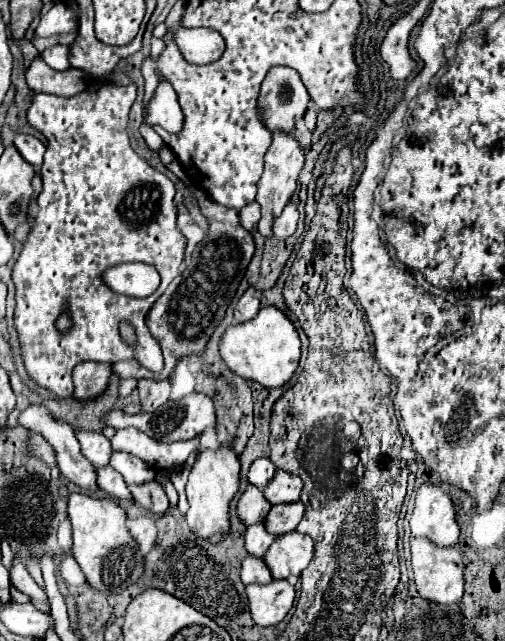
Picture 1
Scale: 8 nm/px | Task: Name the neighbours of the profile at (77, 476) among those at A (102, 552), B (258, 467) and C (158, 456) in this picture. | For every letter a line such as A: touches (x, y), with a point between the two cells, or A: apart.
A: touches (90, 492)
B: apart
C: apart

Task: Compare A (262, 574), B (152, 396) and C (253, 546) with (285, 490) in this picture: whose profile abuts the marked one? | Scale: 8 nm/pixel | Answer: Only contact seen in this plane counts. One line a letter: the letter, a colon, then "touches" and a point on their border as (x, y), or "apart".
A: apart
B: apart
C: apart

